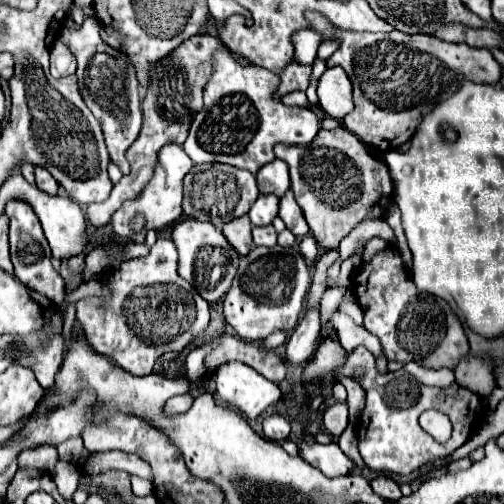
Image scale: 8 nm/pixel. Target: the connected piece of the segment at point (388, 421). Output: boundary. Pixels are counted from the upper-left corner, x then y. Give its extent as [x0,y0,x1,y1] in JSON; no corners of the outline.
[345,346,485,476]

